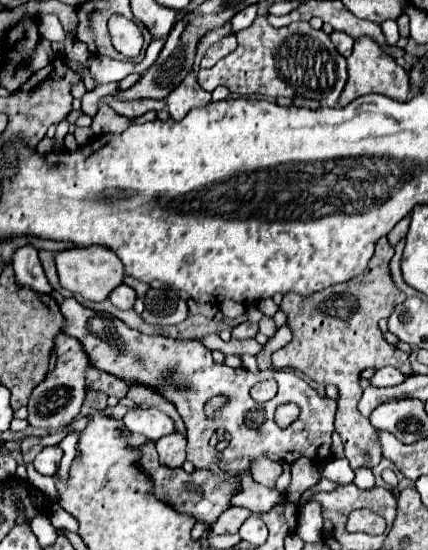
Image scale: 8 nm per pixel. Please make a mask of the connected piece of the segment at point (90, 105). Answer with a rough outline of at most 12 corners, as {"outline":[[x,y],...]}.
{"outline":[[118,82],[98,85],[81,99],[82,112],[90,117],[103,96],[119,90]]}

